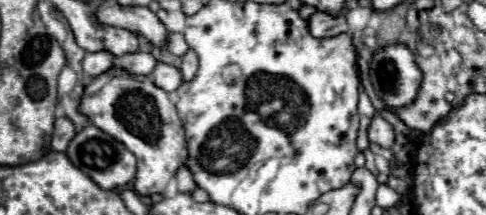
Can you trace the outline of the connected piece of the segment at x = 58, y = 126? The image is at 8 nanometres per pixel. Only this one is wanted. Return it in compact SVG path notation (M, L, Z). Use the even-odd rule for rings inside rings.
M62 116L56 120L54 124L54 134L52 134L52 150L58 150L58 152L66 152L70 140L76 136L76 130L74 130L74 124L70 118Z

